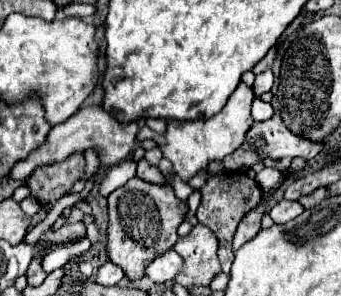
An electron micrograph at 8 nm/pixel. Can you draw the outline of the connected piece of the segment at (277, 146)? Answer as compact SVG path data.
M274 113L268 121L262 121L262 123L254 123L254 129L250 129L250 135L246 137L246 143L234 151L234 155L228 155L224 159L224 163L210 163L208 167L208 173L218 173L218 171L236 171L236 169L242 169L242 167L252 167L254 163L258 161L264 161L264 157L270 157L270 159L282 159L282 157L302 157L302 159L314 159L320 151L324 149L324 143L314 143L310 139L302 139L298 135L294 135L284 123L282 123L282 117L278 113Z

